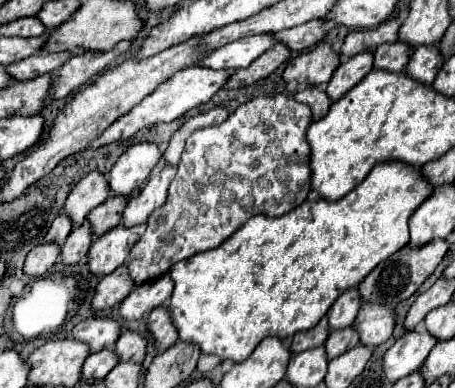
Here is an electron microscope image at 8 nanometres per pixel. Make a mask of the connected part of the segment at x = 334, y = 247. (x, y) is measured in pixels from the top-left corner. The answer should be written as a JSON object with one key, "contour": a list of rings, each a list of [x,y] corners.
{"contour":[[[390,162],[390,166],[374,166],[374,170],[368,174],[366,182],[362,182],[362,186],[356,186],[350,194],[346,194],[346,198],[340,198],[338,202],[326,202],[326,200],[310,202],[310,200],[306,200],[302,206],[290,210],[284,216],[278,216],[278,218],[262,218],[262,216],[252,218],[250,222],[246,222],[246,226],[242,226],[238,232],[234,232],[218,248],[200,252],[196,256],[188,258],[188,260],[172,264],[168,274],[170,274],[172,282],[174,282],[174,292],[172,292],[170,302],[168,302],[168,312],[170,312],[170,318],[172,318],[174,326],[176,326],[176,330],[178,330],[180,340],[198,344],[202,354],[216,354],[220,360],[242,362],[268,336],[276,336],[276,338],[288,340],[296,332],[304,332],[304,330],[314,328],[314,324],[318,324],[320,318],[326,316],[328,308],[332,306],[332,302],[342,292],[346,292],[350,288],[356,288],[366,278],[366,274],[370,274],[370,270],[374,270],[382,260],[386,260],[388,256],[392,256],[394,252],[398,252],[402,246],[408,244],[408,238],[410,238],[408,236],[408,218],[416,210],[416,206],[430,196],[430,192],[432,192],[432,188],[422,184],[422,180],[418,178],[418,170],[410,170],[410,166],[398,166],[398,162]]]}

